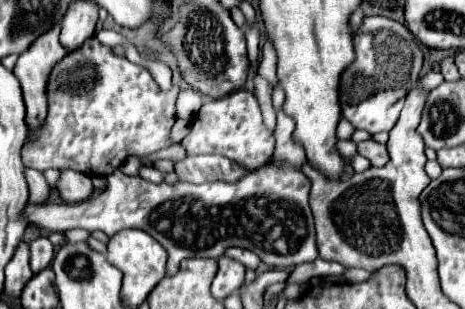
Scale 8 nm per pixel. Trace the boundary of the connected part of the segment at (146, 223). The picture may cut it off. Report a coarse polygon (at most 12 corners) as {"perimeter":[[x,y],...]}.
{"perimeter":[[278,111],[272,161],[234,183],[118,169],[98,197],[28,203],[30,223],[142,229],[182,259],[250,249],[314,261],[306,161]]}

